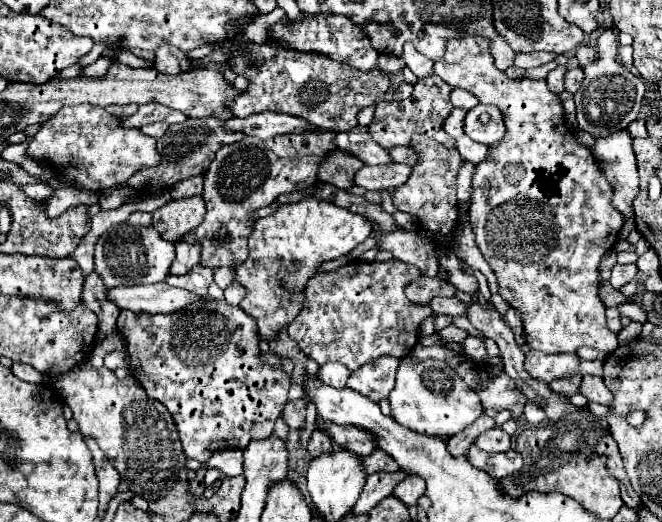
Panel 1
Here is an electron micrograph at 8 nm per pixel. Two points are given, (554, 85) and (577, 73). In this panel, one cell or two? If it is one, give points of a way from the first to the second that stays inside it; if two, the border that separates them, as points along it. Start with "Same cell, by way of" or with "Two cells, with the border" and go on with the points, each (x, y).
Two cells, with the border (565, 91), (564, 77), (568, 71)

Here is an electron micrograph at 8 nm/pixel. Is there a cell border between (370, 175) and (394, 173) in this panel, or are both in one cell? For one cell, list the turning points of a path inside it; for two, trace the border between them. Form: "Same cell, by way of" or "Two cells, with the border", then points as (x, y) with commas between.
Same cell, by way of (382, 170)

